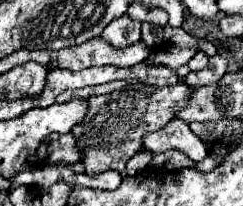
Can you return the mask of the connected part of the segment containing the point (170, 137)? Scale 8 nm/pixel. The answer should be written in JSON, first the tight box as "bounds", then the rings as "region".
{"bounds":[143,119,207,161],"region":[[[173,119],[167,123],[163,129],[155,133],[147,133],[143,137],[143,145],[151,151],[167,151],[167,149],[177,149],[185,153],[193,161],[201,161],[207,155],[205,143],[189,129],[187,123]]]}

